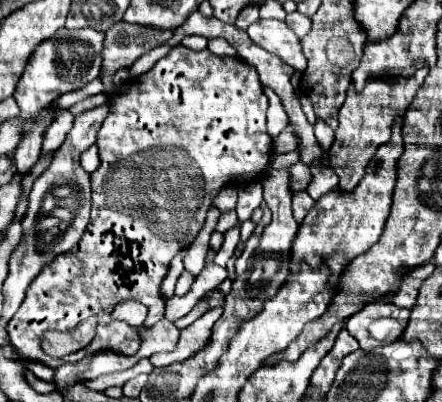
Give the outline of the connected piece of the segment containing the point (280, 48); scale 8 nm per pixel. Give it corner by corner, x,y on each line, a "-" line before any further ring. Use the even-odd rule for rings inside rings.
261,19
253,25
249,25
247,29
251,41
255,41
255,45
267,49
269,53
275,53
279,59
287,61
287,65
291,65
297,71
303,71
307,65
307,59
301,51
301,41
295,37
295,33
283,23
283,21
267,21

